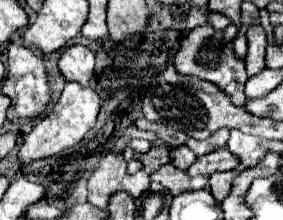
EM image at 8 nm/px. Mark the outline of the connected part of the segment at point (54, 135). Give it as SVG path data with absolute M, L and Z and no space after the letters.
M67 83L61 97L53 105L51 113L45 115L33 127L33 131L25 137L25 141L23 141L23 145L19 147L19 153L17 153L19 161L27 165L27 163L33 163L37 159L53 157L53 155L61 153L63 149L77 145L85 137L85 133L95 125L99 107L101 107L101 99L99 99L99 93L95 89L81 87L79 83Z

